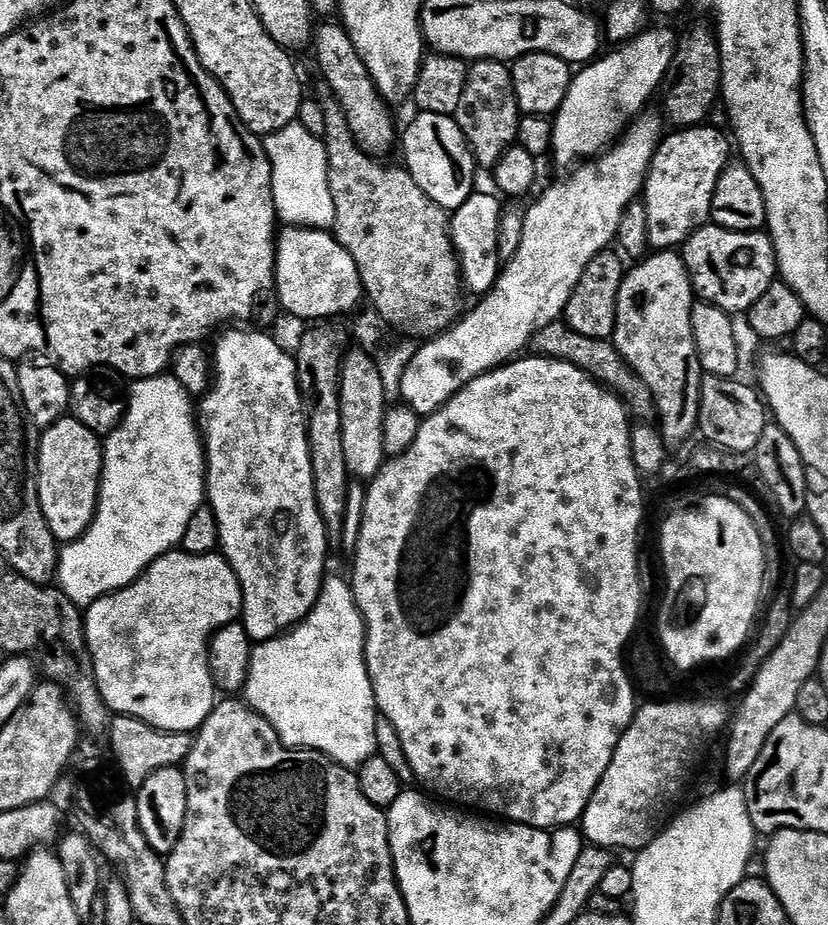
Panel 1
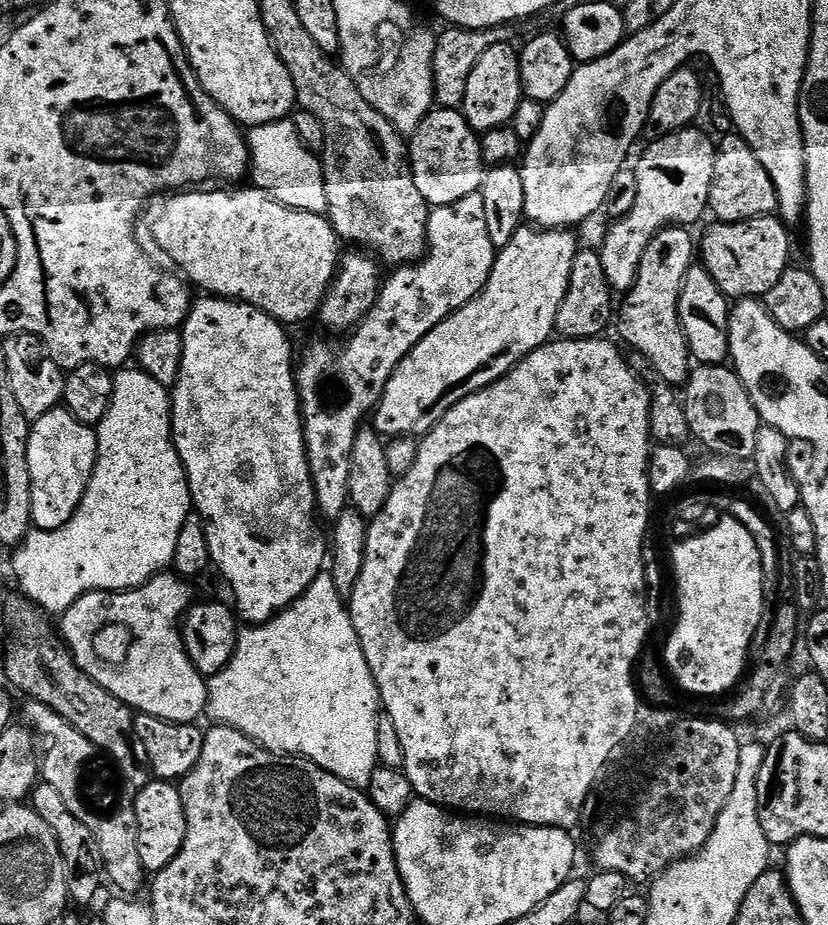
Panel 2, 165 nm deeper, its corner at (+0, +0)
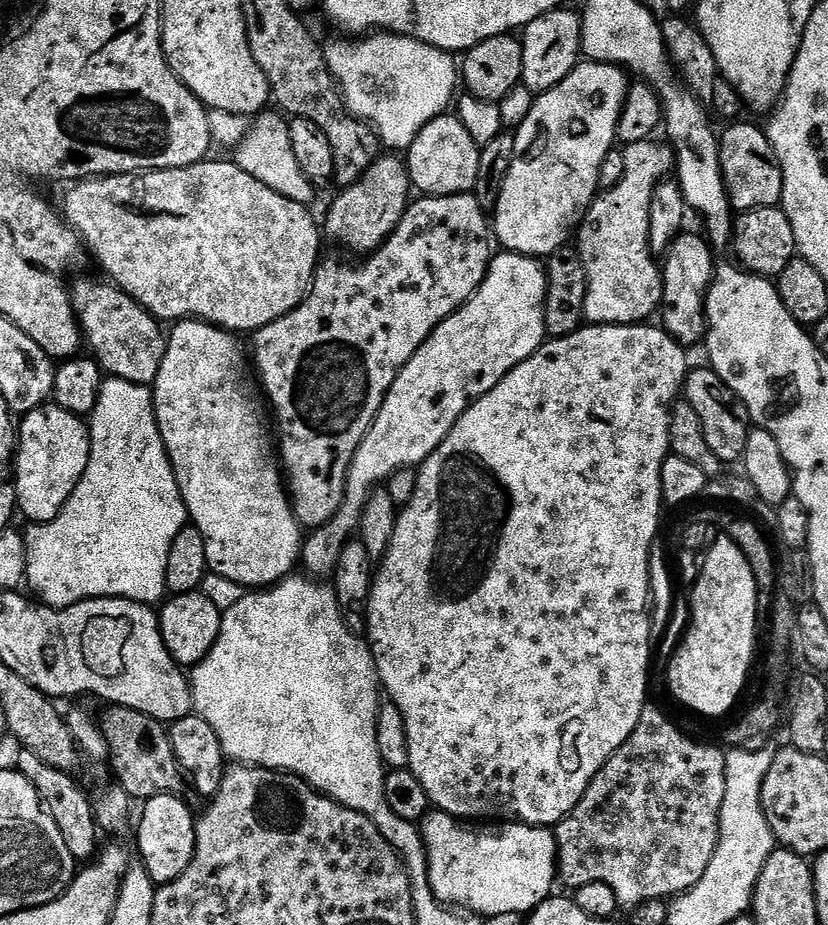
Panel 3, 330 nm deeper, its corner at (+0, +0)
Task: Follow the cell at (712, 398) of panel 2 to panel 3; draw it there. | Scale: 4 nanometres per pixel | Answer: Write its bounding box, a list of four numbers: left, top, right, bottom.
[682,367,750,465]

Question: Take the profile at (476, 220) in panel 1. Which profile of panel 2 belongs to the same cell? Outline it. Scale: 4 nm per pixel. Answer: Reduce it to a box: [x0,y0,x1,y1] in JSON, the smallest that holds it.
[295,192,497,518]

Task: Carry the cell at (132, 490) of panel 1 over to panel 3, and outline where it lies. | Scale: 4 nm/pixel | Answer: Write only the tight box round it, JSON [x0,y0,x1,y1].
[23,379,190,608]

